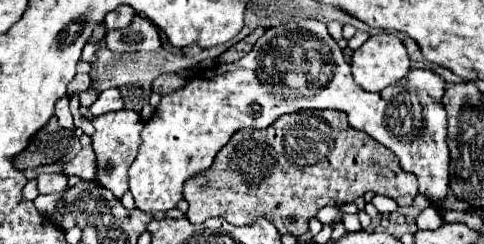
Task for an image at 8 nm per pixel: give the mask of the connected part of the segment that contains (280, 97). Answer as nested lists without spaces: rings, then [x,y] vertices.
[[[298,20],[288,22],[264,32],[264,36],[254,44],[254,48],[232,64],[218,64],[212,70],[202,72],[192,78],[182,90],[164,94],[154,116],[144,124],[142,146],[136,160],[130,166],[130,192],[136,206],[142,212],[166,212],[176,208],[182,200],[184,182],[202,176],[210,166],[214,156],[228,144],[234,132],[242,128],[268,128],[282,114],[290,114],[306,108],[338,108],[348,114],[348,124],[372,136],[376,142],[392,150],[404,172],[412,172],[418,178],[418,192],[430,200],[434,208],[444,208],[444,200],[450,190],[448,176],[448,144],[446,144],[446,110],[442,106],[444,80],[430,70],[410,70],[400,82],[384,88],[382,92],[362,90],[350,72],[350,64],[342,58],[342,50],[336,40],[328,34],[326,24],[318,20]]]

